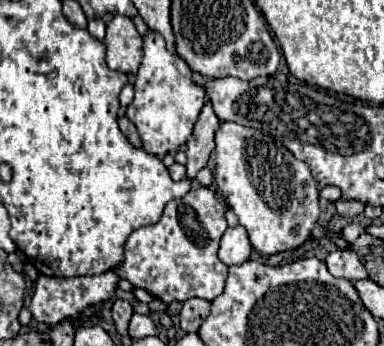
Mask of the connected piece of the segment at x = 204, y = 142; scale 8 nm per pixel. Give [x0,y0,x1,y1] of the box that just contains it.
[187,101,219,179]

